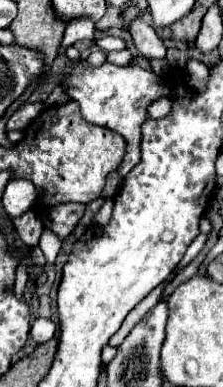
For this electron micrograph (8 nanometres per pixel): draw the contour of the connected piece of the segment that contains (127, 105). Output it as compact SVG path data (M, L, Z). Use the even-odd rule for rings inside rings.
M77 63L67 69L63 87L69 93L71 99L75 99L81 105L81 113L89 123L103 125L115 133L121 133L127 141L127 153L121 161L117 171L122 178L139 163L139 143L141 143L141 125L149 117L147 107L161 99L169 97L169 89L161 83L159 75L155 75L149 69L141 69L139 65L113 65L103 63L101 67L85 67L83 63Z

